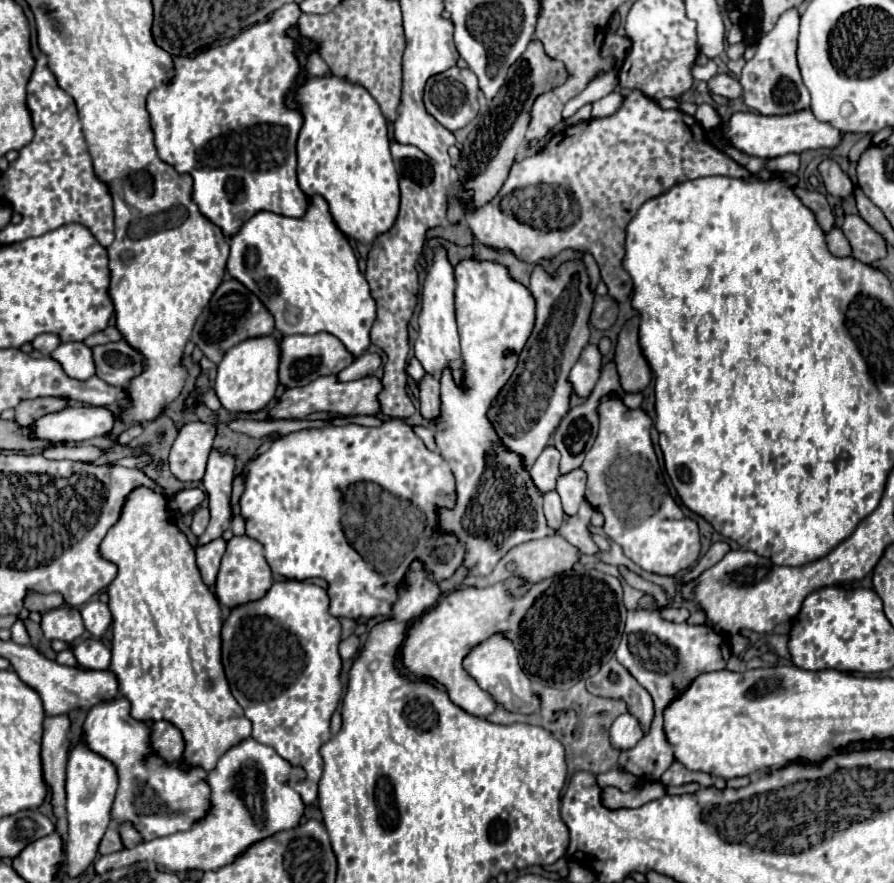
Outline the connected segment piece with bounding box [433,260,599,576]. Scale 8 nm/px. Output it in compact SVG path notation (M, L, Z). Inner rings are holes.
M465 260L455 268L455 280L457 280L457 288L455 288L455 310L457 310L457 326L459 326L459 336L461 336L461 354L463 354L463 370L465 370L465 378L463 378L463 386L465 390L461 390L449 370L445 370L443 378L441 378L441 416L439 420L433 422L435 426L435 440L437 446L441 450L441 456L451 464L451 470L455 474L457 480L457 506L453 510L441 510L439 512L439 528L441 532L453 532L459 536L459 540L463 540L467 544L467 556L465 556L465 564L469 568L469 574L489 574L495 564L517 544L535 540L535 538L545 538L551 534L559 534L573 544L575 548L579 548L581 554L589 554L595 556L599 552L597 544L591 540L587 524L591 520L593 508L587 500L583 500L581 510L577 516L567 518L567 522L563 522L563 526L555 532L545 524L545 516L543 516L543 498L537 492L537 488L533 486L533 480L529 476L529 472L523 470L521 460L517 454L507 452L501 444L499 438L495 434L495 430L491 428L491 422L487 420L487 408L491 406L491 400L499 394L499 390L505 386L505 382L509 380L509 376L513 374L517 360L519 360L519 352L523 350L531 330L533 330L533 322L535 322L535 300L531 296L531 292L515 282L513 278L509 278L507 270L501 264L493 264L493 262L475 262L475 260Z

